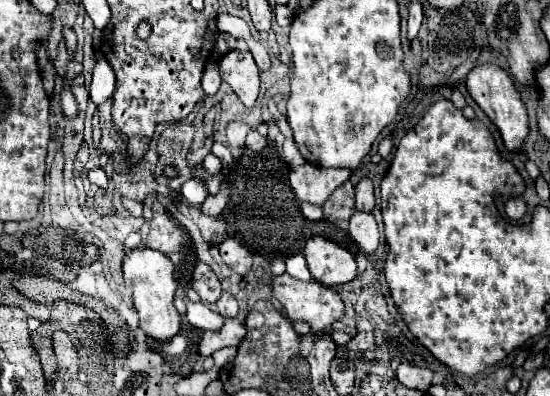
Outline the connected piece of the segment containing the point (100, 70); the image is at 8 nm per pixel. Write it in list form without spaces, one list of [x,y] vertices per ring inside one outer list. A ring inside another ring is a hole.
[[[97,53],[97,63],[93,67],[93,81],[89,87],[89,97],[95,105],[101,105],[113,97],[115,91],[115,75],[111,65],[105,61],[101,53]]]

